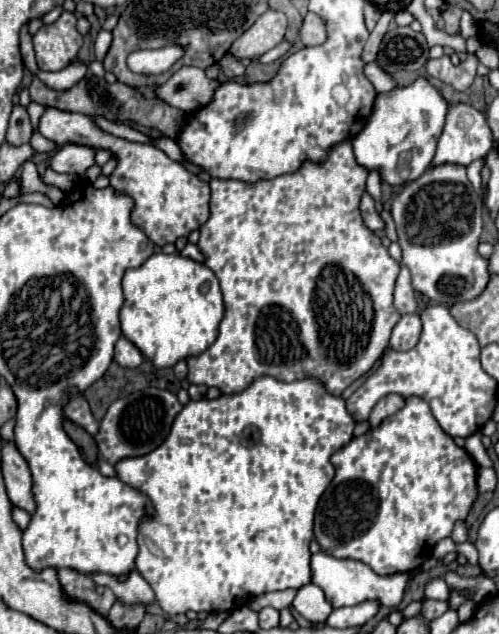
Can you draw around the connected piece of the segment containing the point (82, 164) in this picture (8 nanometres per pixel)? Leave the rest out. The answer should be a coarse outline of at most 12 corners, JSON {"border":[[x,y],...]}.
{"border":[[65,144],[51,158],[51,168],[85,174],[95,164],[95,148]]}

